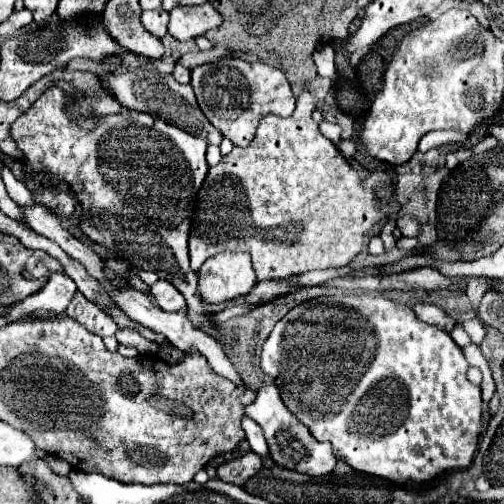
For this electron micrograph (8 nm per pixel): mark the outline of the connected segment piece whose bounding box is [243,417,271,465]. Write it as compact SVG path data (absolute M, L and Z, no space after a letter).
M245 417L245 419L243 419L243 431L245 431L245 435L247 435L247 441L249 441L251 449L253 449L263 461L267 461L267 465L269 465L269 463L271 463L271 455L269 455L269 447L267 447L267 441L265 441L265 437L263 437L261 427L259 427L255 421L251 421L249 417Z

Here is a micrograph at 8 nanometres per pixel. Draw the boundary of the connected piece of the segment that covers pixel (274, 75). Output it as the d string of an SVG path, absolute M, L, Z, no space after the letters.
M221 57L213 63L191 69L191 87L195 89L197 103L199 103L201 111L205 113L205 117L237 147L247 147L253 141L253 133L263 115L273 113L279 117L289 117L295 109L295 97L291 93L291 85L289 85L285 73L275 67L269 67L265 63L247 63L247 61L233 59L233 57Z

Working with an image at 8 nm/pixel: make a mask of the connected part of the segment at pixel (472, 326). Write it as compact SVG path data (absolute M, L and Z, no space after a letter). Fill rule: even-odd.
M473 319L473 321L467 321L467 323L461 323L465 327L465 331L469 333L469 337L473 339L473 343L481 343L485 337L487 337L487 329L483 327L483 323L479 319Z

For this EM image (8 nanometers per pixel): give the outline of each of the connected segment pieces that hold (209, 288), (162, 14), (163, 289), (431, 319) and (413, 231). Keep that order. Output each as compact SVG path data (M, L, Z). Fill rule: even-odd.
M219 253L197 271L199 297L207 303L223 303L249 295L257 283L247 253Z
M155 9L155 11L143 11L141 15L141 23L143 27L155 35L155 37L165 37L167 35L167 25L169 25L169 13L163 9Z
M159 279L157 283L151 285L151 295L163 311L181 311L187 307L183 295L171 283L167 283L163 279Z
M417 303L417 305L413 305L413 311L415 311L415 315L417 315L421 321L431 323L431 325L439 327L441 331L447 331L447 333L449 333L449 331L455 327L455 321L449 319L449 317L447 317L439 307L435 307L435 305Z
M405 215L397 217L397 227L405 237L415 237L419 233L419 223L413 217L405 217Z

